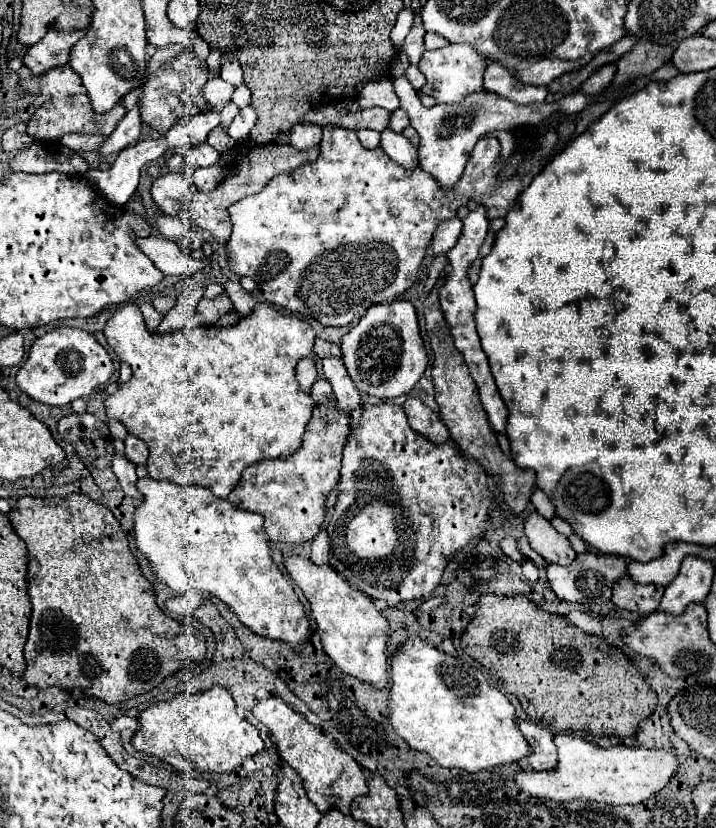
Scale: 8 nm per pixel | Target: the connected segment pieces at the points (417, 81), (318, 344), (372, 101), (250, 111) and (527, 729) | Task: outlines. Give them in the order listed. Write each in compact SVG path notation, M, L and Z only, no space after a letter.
M411 65L411 67L405 71L405 77L407 77L407 81L409 81L417 91L425 85L425 75L419 71L417 65Z
M315 339L313 353L315 353L317 357L325 357L325 355L341 355L341 349L339 349L339 345L327 343L327 341L323 341L323 339Z
M389 79L367 83L357 101L361 105L365 105L365 109L369 109L369 107L383 107L389 111L399 109L399 97L395 95Z
M249 105L235 115L231 125L227 127L227 135L233 137L235 141L245 141L249 137L249 131L253 129L255 121L257 121L257 111Z
M519 721L519 729L533 747L533 755L529 755L529 759L527 759L531 769L535 769L535 771L555 769L557 767L557 749L553 743L555 735L535 723L525 723L525 721Z

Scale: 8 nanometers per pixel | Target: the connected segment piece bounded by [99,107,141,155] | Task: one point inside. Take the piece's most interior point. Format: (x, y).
(127, 133)

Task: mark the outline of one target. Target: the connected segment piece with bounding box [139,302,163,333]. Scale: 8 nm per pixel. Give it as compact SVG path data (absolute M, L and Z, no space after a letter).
M149 302L141 303L139 308L143 314L147 329L151 333L154 333L159 326L161 319L163 319L163 315L157 312Z

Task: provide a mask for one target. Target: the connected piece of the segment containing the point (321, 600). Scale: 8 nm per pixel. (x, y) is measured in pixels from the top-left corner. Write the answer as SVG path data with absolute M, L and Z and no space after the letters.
M291 557L285 561L285 569L311 605L311 617L317 623L317 633L321 637L325 653L343 673L367 683L373 689L383 689L389 681L389 621L385 615L373 605L367 595L351 587L329 565L317 567L309 559Z

